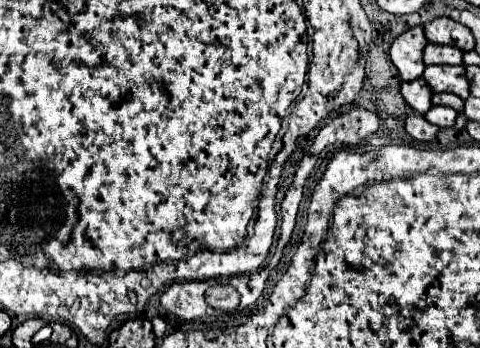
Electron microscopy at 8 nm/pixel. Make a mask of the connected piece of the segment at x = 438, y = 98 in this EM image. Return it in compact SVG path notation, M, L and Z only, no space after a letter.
M435 93L433 95L433 99L431 99L431 103L433 105L447 105L447 107L453 107L455 111L463 111L463 101L457 97L457 95L453 95L453 93Z

